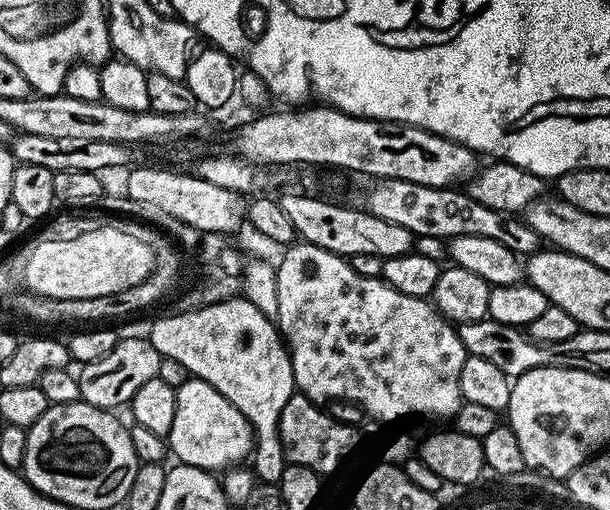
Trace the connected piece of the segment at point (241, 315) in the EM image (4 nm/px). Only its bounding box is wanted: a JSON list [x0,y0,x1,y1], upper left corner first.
[148,296,296,484]

